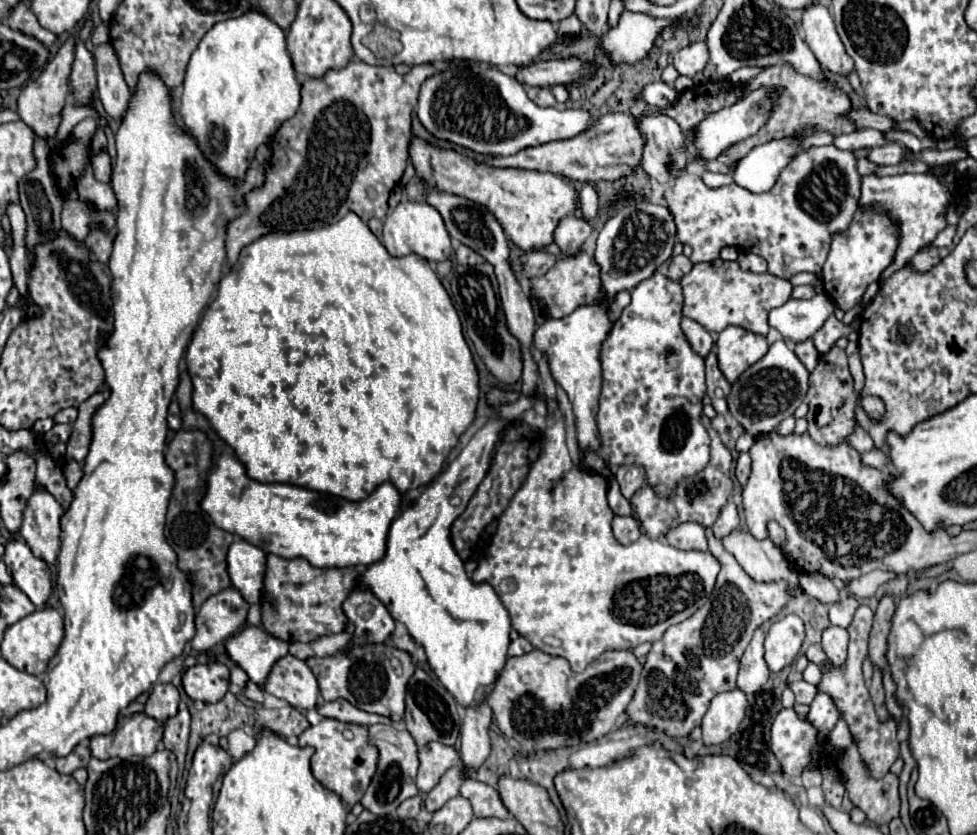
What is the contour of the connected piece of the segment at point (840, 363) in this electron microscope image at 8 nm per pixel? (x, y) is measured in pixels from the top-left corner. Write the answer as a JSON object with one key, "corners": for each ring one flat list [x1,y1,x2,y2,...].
{"corners":[[834,346,830,352,820,356,820,362,816,370,810,374,810,388,806,394,806,402,810,406,808,412,808,434,814,442,820,446,838,446,848,440,848,436,854,432,854,408,856,408,856,394,854,394,854,382,852,374,848,370,846,352]]}

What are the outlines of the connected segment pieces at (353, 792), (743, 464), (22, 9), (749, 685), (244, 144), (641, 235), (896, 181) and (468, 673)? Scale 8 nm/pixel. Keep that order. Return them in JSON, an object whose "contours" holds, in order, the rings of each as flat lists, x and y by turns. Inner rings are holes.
{"contours":[[[324,718,320,724,310,726,300,734,300,746,312,746,316,752,312,756,312,774,314,778,328,790,340,796,340,800,348,806,354,806,360,802,360,796,364,796,374,772,376,772,376,760,378,752,368,744,368,728,366,726,352,726,344,724,332,718],[344,730,354,732,352,740,344,738]],[[740,452,738,460,736,460,736,468,734,468,734,474,736,474,736,478,738,478,738,482,740,482,742,486,744,486,744,484,746,484,746,480,748,480,750,464,752,464,752,460,750,460,748,452]],[[22,2,10,12,10,18,8,18,8,26,12,26,14,30,26,34,26,36,32,36,36,38,38,42,42,42,44,46,50,46,56,38,56,34,52,34,50,30,42,28,38,24,38,18,32,14,30,8,26,8]],[[758,628,740,660,740,674,738,674,736,688,740,688,744,694,758,692,768,680,770,670,764,662,764,646,762,644,764,644,764,632]],[[248,10,238,18,228,18,214,24,204,34,198,48,192,52,184,78,180,116,188,132,192,132,196,140,200,140,200,148,204,148,208,160,212,160,212,164,216,164,216,168,220,168,224,176,242,180,248,170,250,158,254,158,256,148,268,142,276,134,276,128,280,128,284,120,296,114,298,104,300,82,296,80,296,72,286,50,284,30,266,14]],[[632,202,614,210,598,234,594,262,600,266,600,280,606,290,632,290,650,278,670,256,676,242,674,216,668,206,652,202]],[[896,174,896,176,864,176,862,178,862,196,860,204,864,208,870,208,878,204,878,210,884,212,892,222,898,224,898,248,892,264,882,272,880,284,890,278,896,270,904,268,912,256,930,244,940,230,946,228,946,206,952,200,952,190,950,184,956,182,956,174,946,174,944,184,936,176,926,176,926,174]],[[488,420,468,442,468,446,458,454,454,462,450,462,424,490,424,494,406,508,390,526,388,544,386,544,386,556,372,564,368,572,360,578,358,584,368,584,372,592,382,600,382,604,388,608,390,616,398,622,402,622,410,636,424,648,428,656,430,670,436,674,440,684,454,696,454,700,468,708,482,704,498,680,504,664,506,654,510,646,510,616,500,604,500,598,496,596,494,588,486,582,476,584,468,578,464,570,464,562,452,548,452,542,448,540,448,528,452,526,452,520,464,512,468,500,472,498,472,492,476,492,480,480,488,472,488,460,492,458,492,448,496,446,496,440,500,440,500,432,506,428,508,422,504,420]]]}

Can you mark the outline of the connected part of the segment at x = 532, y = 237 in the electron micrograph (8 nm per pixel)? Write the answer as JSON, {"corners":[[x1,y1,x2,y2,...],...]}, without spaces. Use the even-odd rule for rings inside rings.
{"corners":[[412,136,408,142,408,158,414,164,416,176,430,188,440,192,450,192,456,196,464,196,476,204,486,206,506,236,520,250,534,250,552,244,552,232,560,218,568,216,576,208,576,190,572,184,550,172,534,172,520,168,494,168,484,162,476,162,456,150,442,150,418,136]]}

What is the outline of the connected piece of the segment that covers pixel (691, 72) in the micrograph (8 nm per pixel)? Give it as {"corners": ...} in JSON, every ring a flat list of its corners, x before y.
{"corners":[[694,42,674,54,674,68,680,74,690,76,690,78,702,72,706,62,708,62,708,46,704,42]]}

